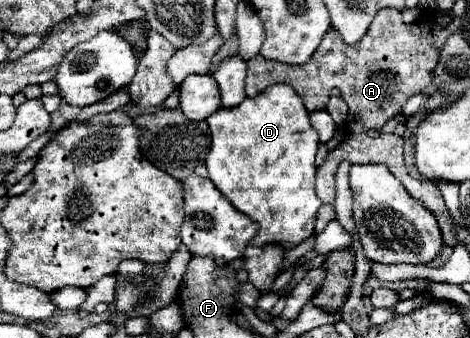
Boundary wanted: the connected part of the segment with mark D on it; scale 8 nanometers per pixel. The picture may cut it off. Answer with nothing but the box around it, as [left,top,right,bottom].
[205,85,321,249]

